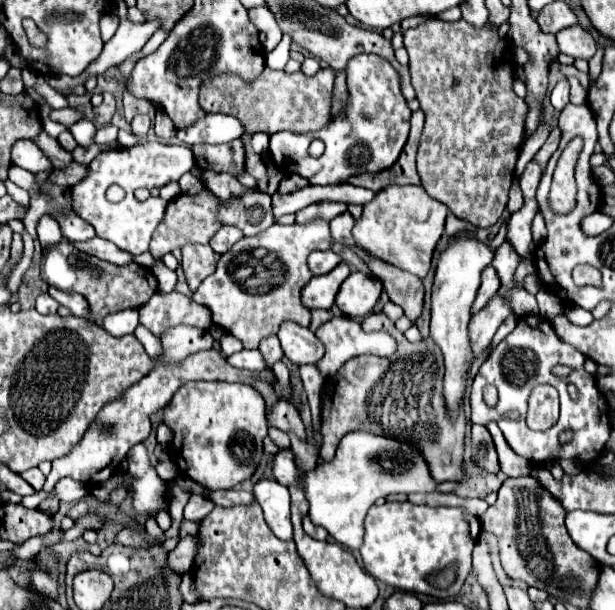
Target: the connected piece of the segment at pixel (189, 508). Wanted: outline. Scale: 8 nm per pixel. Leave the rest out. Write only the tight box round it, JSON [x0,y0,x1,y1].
[184,495,214,521]

